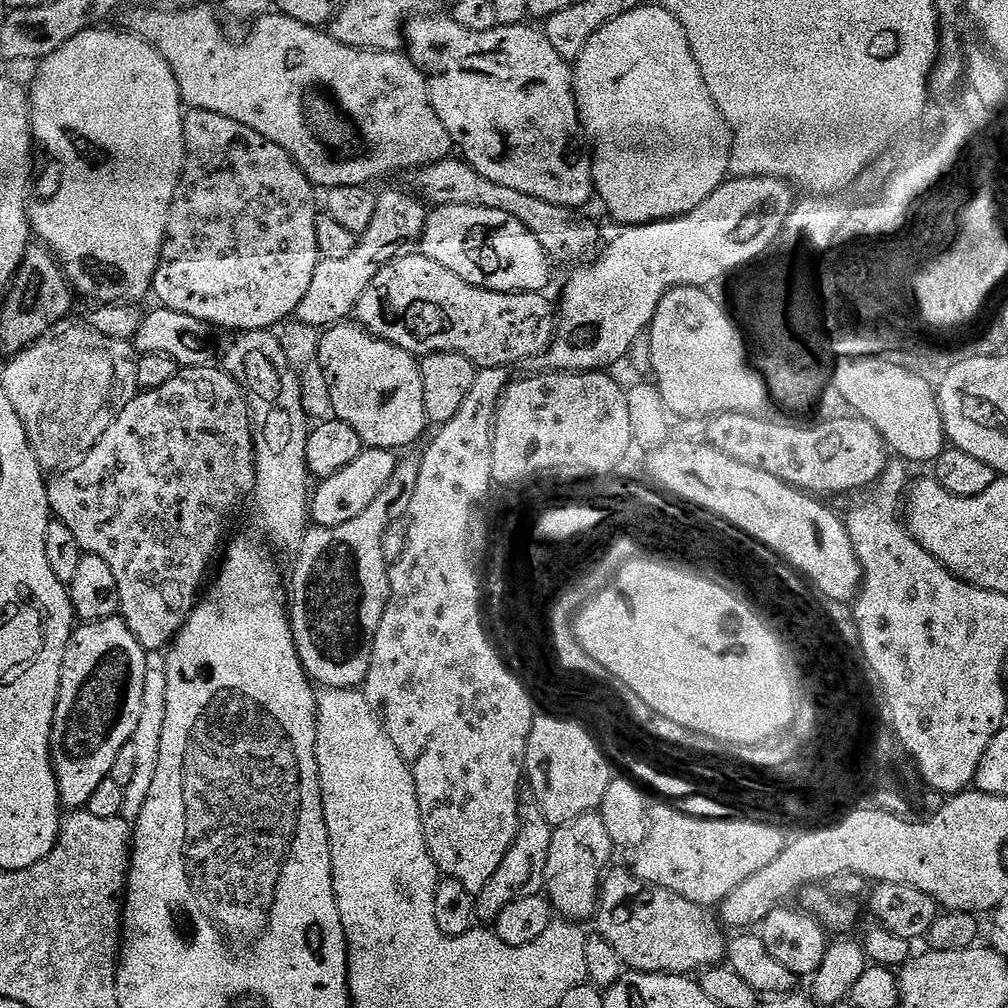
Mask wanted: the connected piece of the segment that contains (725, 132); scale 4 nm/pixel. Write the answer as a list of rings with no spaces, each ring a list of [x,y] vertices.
[[[648,2],[622,14],[622,18],[614,18],[614,22],[606,22],[606,26],[602,26],[602,30],[595,32],[590,42],[586,42],[582,54],[574,61],[572,89],[576,95],[580,126],[590,145],[592,187],[598,200],[600,196],[601,202],[608,207],[609,214],[617,220],[617,225],[648,224],[652,220],[669,220],[672,216],[686,214],[706,202],[706,198],[710,198],[710,194],[714,194],[714,190],[718,190],[718,186],[729,179],[728,167],[732,161],[731,131],[706,86],[706,78],[702,78],[702,70],[698,70],[698,62],[694,62],[694,50],[690,50],[690,38],[686,38],[682,22],[678,22],[678,18],[670,14],[670,10],[662,10],[655,2]]]

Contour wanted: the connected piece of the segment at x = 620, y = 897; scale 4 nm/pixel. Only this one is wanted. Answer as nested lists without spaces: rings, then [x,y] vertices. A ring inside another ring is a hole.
[[[613,867],[600,885],[600,907],[594,924],[614,946],[618,958],[633,972],[688,976],[723,965],[729,941],[711,911],[665,888],[653,888],[631,871]],[[717,924],[717,925],[716,925]],[[693,972],[693,973],[692,973]]]

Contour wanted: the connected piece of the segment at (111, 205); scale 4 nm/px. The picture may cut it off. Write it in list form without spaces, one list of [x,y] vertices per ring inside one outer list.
[[[97,26],[94,28],[87,28],[85,32],[80,32],[74,38],[70,38],[70,42],[66,42],[66,46],[62,46],[58,50],[54,50],[54,54],[50,54],[46,59],[39,61],[36,72],[36,77],[32,80],[32,88],[30,84],[30,103],[32,106],[32,138],[37,145],[40,144],[46,151],[52,155],[54,163],[60,167],[60,185],[56,188],[56,193],[49,198],[45,204],[33,203],[30,208],[30,228],[33,233],[36,232],[41,241],[47,247],[52,249],[57,260],[60,261],[60,267],[64,269],[64,275],[68,278],[68,283],[72,285],[77,293],[80,292],[88,302],[95,302],[97,304],[136,304],[144,295],[149,295],[152,292],[152,279],[156,273],[156,261],[160,258],[160,251],[164,245],[164,235],[166,234],[166,226],[168,225],[168,215],[170,214],[170,206],[174,198],[174,190],[180,181],[180,171],[184,169],[184,118],[186,115],[186,105],[180,98],[180,91],[178,90],[178,82],[174,78],[174,70],[170,70],[170,66],[166,62],[166,58],[162,58],[162,54],[158,54],[158,50],[154,50],[154,46],[150,46],[142,38],[133,36],[131,31],[124,30],[124,32],[111,32],[108,26]]]

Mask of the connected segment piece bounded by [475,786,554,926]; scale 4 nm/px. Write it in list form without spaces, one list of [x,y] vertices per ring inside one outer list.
[[[521,787],[520,829],[516,840],[510,846],[506,858],[502,858],[502,866],[498,866],[494,878],[490,878],[490,882],[486,882],[486,886],[482,886],[482,890],[475,893],[476,919],[481,925],[491,925],[500,917],[502,910],[506,910],[506,906],[510,906],[510,902],[518,902],[518,898],[538,896],[545,891],[546,858],[550,858],[553,831],[554,827],[542,814],[542,809],[531,788]]]

